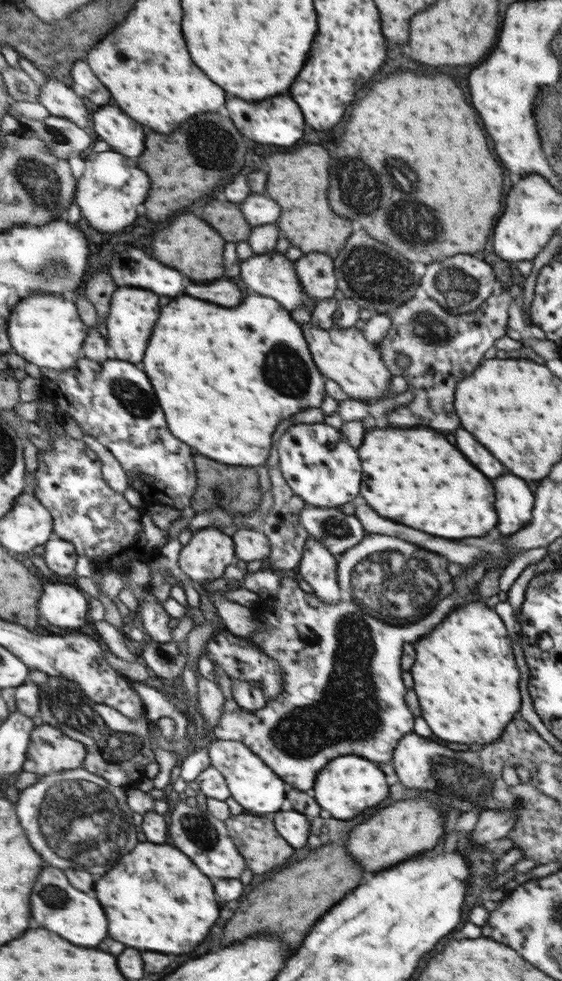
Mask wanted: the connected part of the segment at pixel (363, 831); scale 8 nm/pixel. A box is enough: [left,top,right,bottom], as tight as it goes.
[347,797,443,877]

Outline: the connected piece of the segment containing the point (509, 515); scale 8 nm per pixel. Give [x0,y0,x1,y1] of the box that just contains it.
[493,474,535,535]

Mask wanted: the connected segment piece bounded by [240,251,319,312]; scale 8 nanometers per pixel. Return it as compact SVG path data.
M276 251L264 255L253 254L248 259L242 260L240 279L249 286L249 291L278 300L289 312L301 307L312 312L315 302L319 301L312 300L310 294L304 291L294 261Z

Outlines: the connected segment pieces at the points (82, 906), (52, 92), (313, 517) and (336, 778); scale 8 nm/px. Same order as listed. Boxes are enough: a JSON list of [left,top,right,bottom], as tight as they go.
[[33,868,109,948],[38,75,92,128],[302,505,365,556],[315,756,387,820]]

